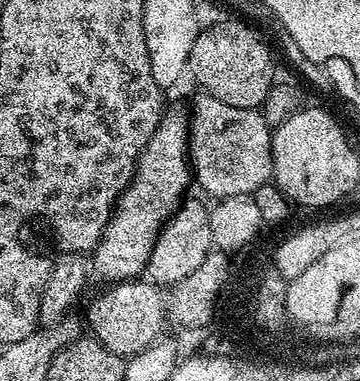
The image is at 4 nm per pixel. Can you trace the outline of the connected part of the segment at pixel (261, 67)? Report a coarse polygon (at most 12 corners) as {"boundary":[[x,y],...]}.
{"boundary":[[245,20],[192,43],[189,76],[228,107],[258,109],[274,57]]}

